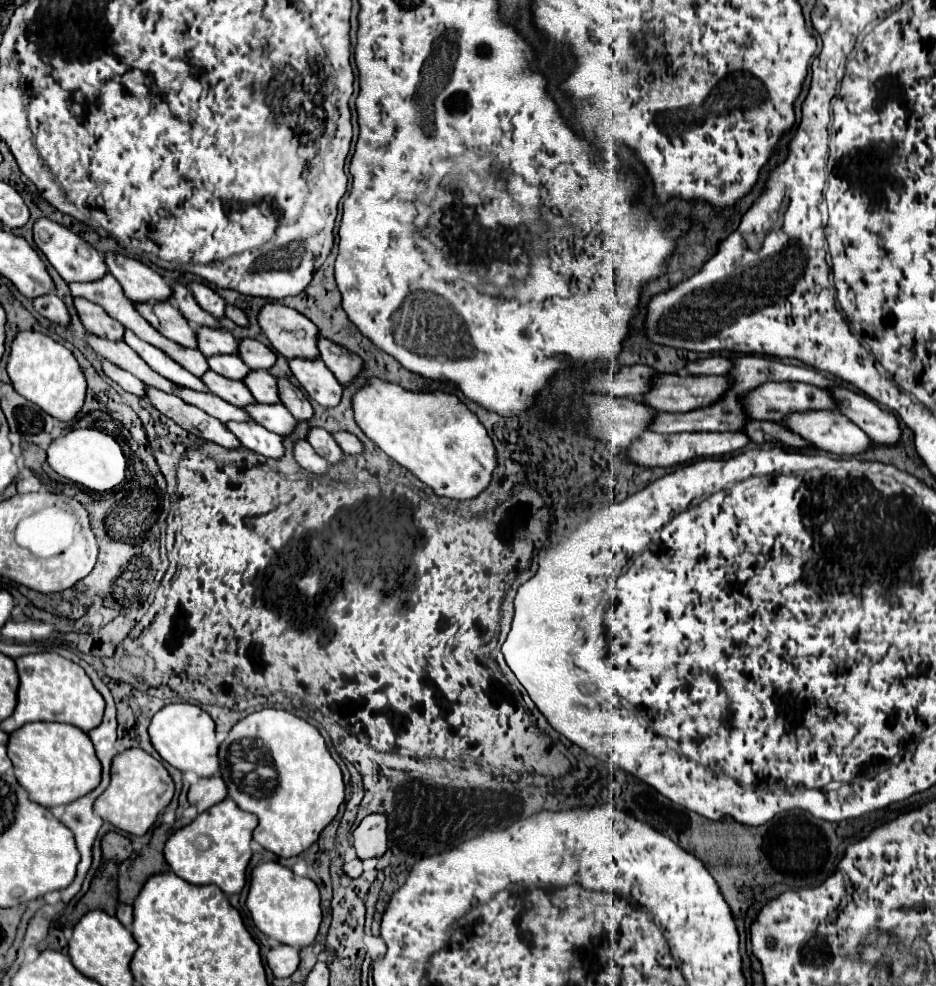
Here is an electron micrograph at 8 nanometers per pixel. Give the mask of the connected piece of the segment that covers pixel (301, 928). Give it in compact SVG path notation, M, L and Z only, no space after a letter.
M276 862L258 864L252 870L252 882L250 882L246 906L252 914L256 928L266 936L276 938L282 944L304 948L312 944L318 936L318 928L322 922L318 886L310 878L296 876L286 866L280 866Z

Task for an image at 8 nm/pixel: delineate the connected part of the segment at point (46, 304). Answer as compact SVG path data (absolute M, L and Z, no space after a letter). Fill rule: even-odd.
M48 294L42 298L36 298L34 308L48 318L50 322L56 322L60 326L70 326L70 312L66 308L66 304L56 296L56 294Z

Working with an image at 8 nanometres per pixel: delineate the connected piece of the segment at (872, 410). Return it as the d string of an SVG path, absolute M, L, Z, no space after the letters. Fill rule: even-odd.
M836 388L832 392L836 392L836 400L840 400L840 412L856 426L860 426L868 436L872 436L876 444L898 444L902 428L890 410L880 408L868 396L852 392L848 388Z

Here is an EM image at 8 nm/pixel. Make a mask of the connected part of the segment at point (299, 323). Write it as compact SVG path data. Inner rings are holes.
M276 302L266 304L258 314L258 324L270 340L272 348L284 358L320 358L318 328L300 312Z

